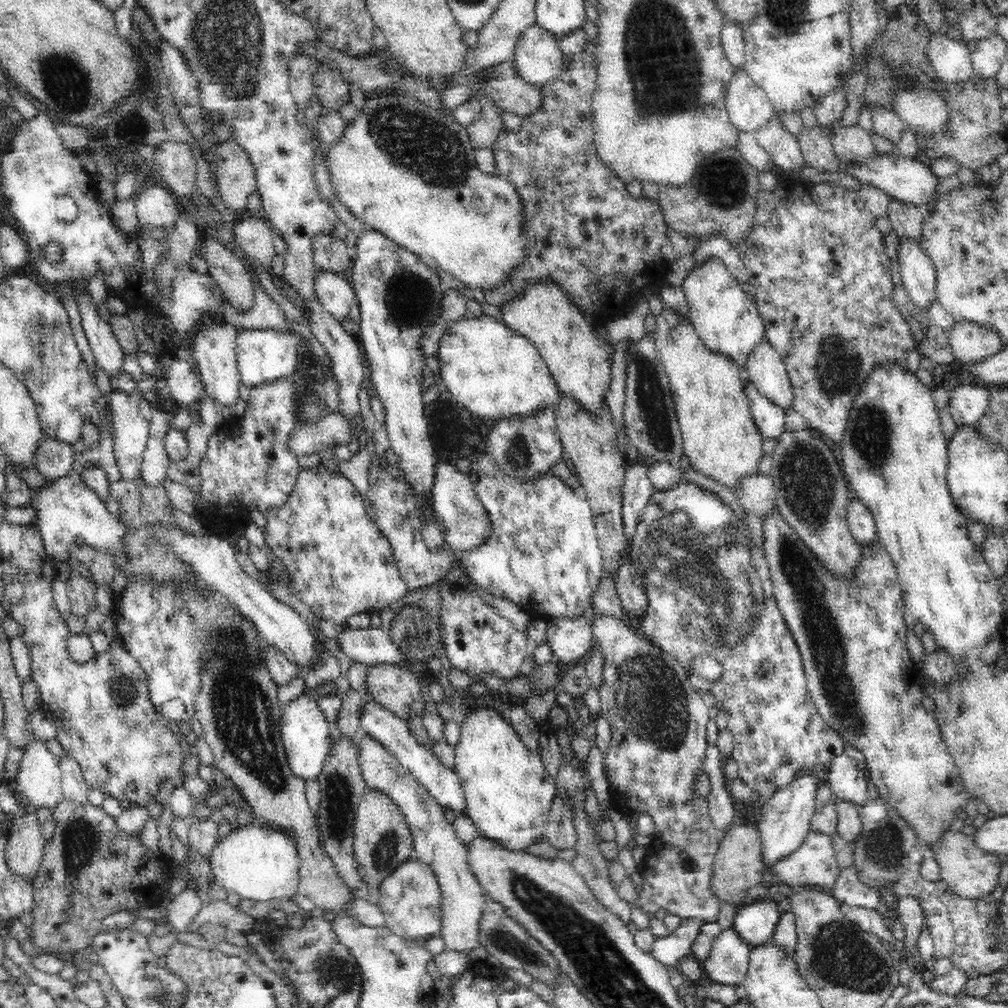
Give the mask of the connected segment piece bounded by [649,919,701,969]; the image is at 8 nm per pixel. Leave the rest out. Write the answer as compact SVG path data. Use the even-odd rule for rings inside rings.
M683 919L681 925L670 936L655 936L651 952L653 960L663 967L678 967L680 960L691 956L691 947L698 937L700 923L692 919Z

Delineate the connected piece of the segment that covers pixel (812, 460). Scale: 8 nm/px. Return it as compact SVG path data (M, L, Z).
M807 428L800 431L786 429L776 439L773 453L769 475L775 484L778 512L818 558L823 560L834 572L846 572L847 576L850 576L852 568L860 560L858 556L864 546L856 543L847 525L847 510L854 495L844 478L834 451L830 450L830 445L826 446L826 440L822 436L818 436L818 434L814 436L812 430Z

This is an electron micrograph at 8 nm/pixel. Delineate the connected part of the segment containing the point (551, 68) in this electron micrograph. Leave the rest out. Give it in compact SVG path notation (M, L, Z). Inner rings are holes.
M534 24L520 35L513 61L526 82L536 85L554 82L564 70L559 37Z

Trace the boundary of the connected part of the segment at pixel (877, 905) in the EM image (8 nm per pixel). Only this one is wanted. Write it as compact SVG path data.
M855 867L848 868L846 871L840 871L839 875L830 893L841 904L878 912L883 909L878 895L872 888L860 881L858 870Z

